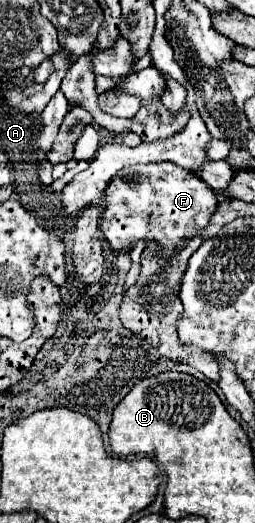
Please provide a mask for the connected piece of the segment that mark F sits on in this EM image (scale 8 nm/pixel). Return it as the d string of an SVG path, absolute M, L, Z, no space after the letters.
M163 161L163 163L147 163L147 165L137 165L131 171L119 171L111 183L105 189L105 207L103 207L103 215L101 215L101 231L105 235L105 239L109 241L109 245L115 251L121 249L131 249L135 247L139 241L145 241L145 245L159 245L161 247L161 259L159 265L165 265L171 255L181 253L181 249L187 245L187 241L199 233L201 229L205 229L209 225L211 215L217 209L217 195L211 187L207 187L207 183L203 179L199 179L199 175L171 163L171 161Z

